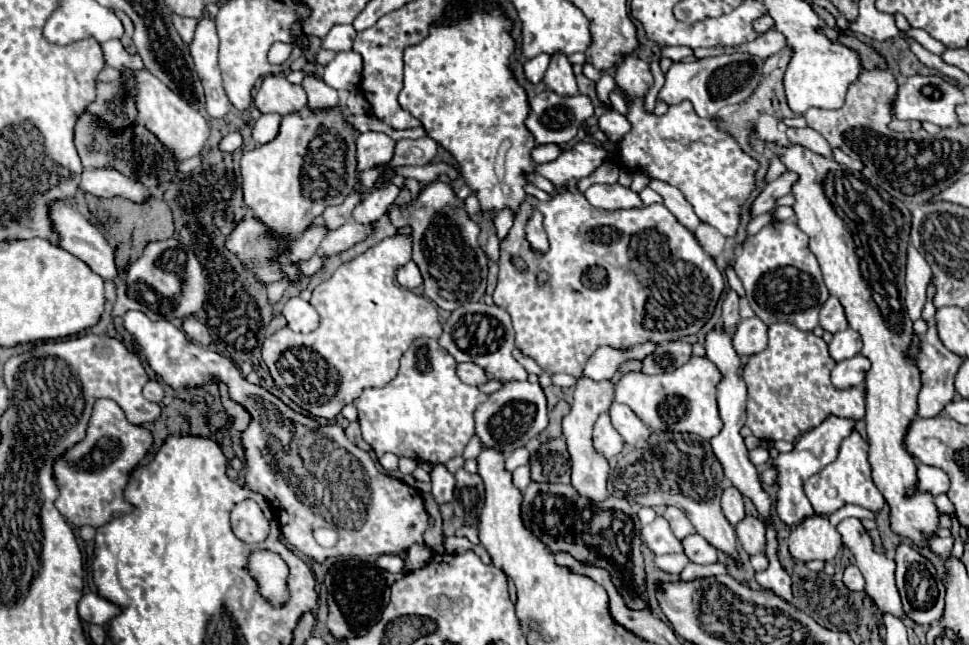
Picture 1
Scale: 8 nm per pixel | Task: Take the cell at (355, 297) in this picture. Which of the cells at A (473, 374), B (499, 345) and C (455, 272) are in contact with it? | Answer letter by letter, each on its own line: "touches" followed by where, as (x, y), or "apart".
A: apart
B: touches (442, 329)
C: touches (431, 301)

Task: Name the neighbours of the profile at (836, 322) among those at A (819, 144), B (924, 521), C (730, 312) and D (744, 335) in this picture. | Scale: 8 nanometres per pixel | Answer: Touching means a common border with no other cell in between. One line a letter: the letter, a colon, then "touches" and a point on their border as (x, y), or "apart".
A: apart
B: touches (842, 307)
C: apart
D: apart

